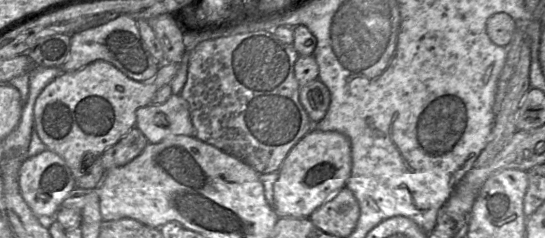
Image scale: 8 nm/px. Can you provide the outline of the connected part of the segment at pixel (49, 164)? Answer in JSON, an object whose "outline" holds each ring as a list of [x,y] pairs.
{"outline":[[[48,149],[27,158],[21,165],[17,180],[24,201],[37,218],[54,219],[63,201],[75,188],[74,177],[66,162]]]}

